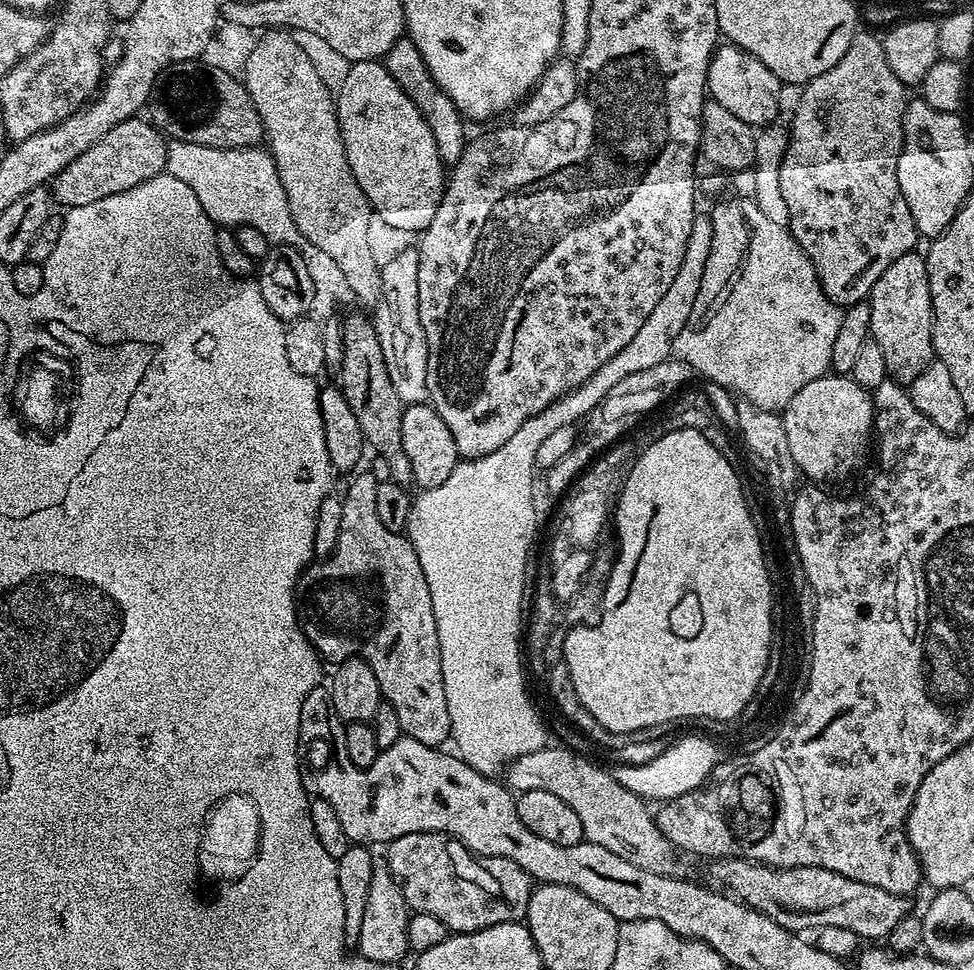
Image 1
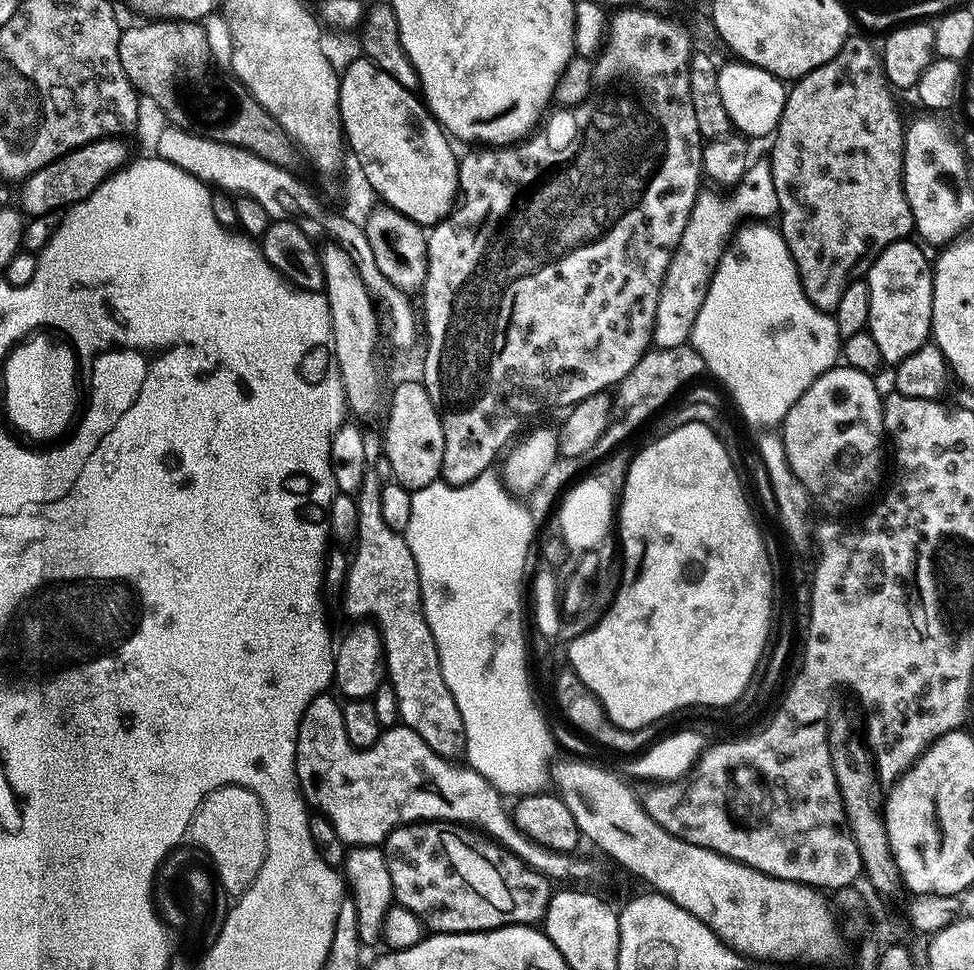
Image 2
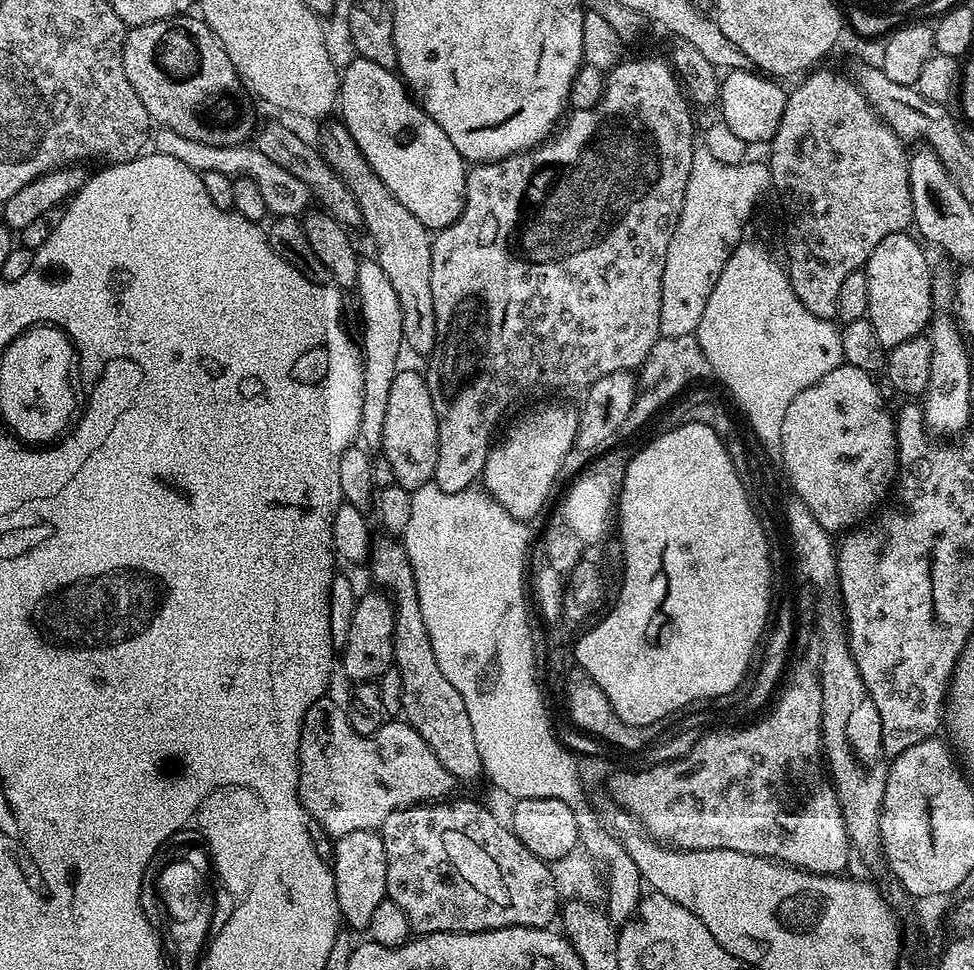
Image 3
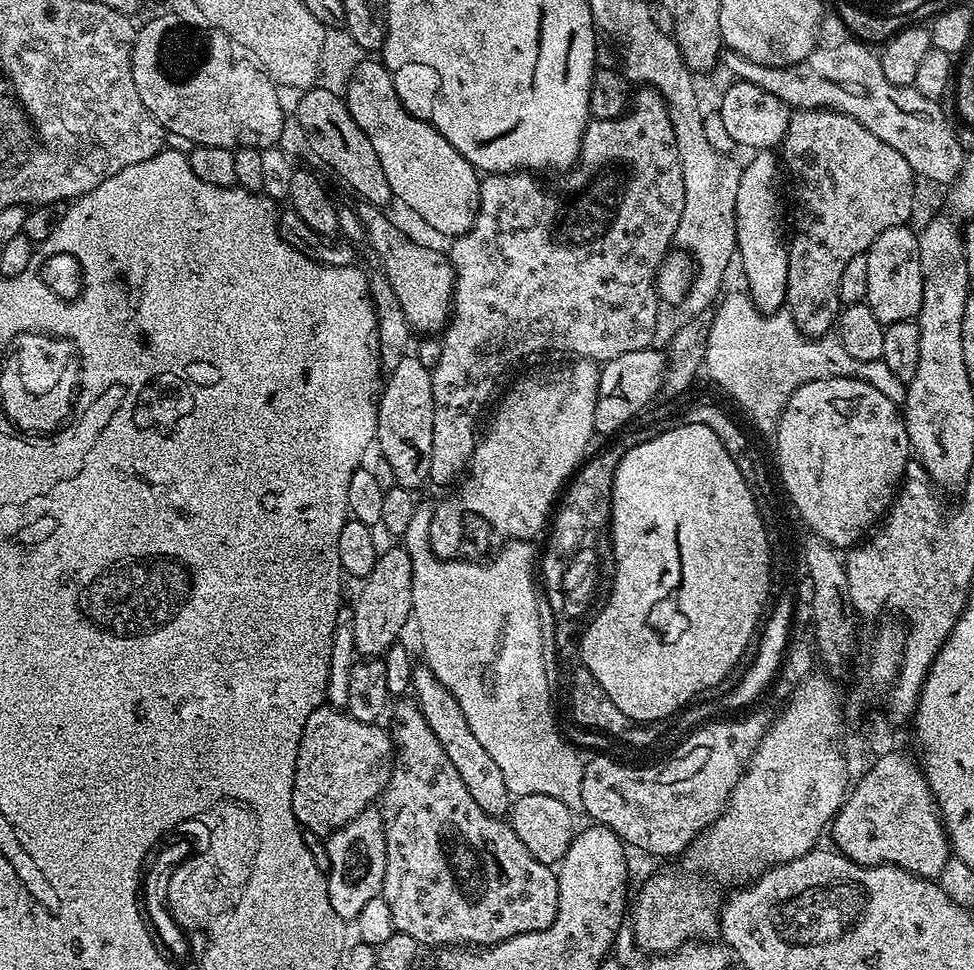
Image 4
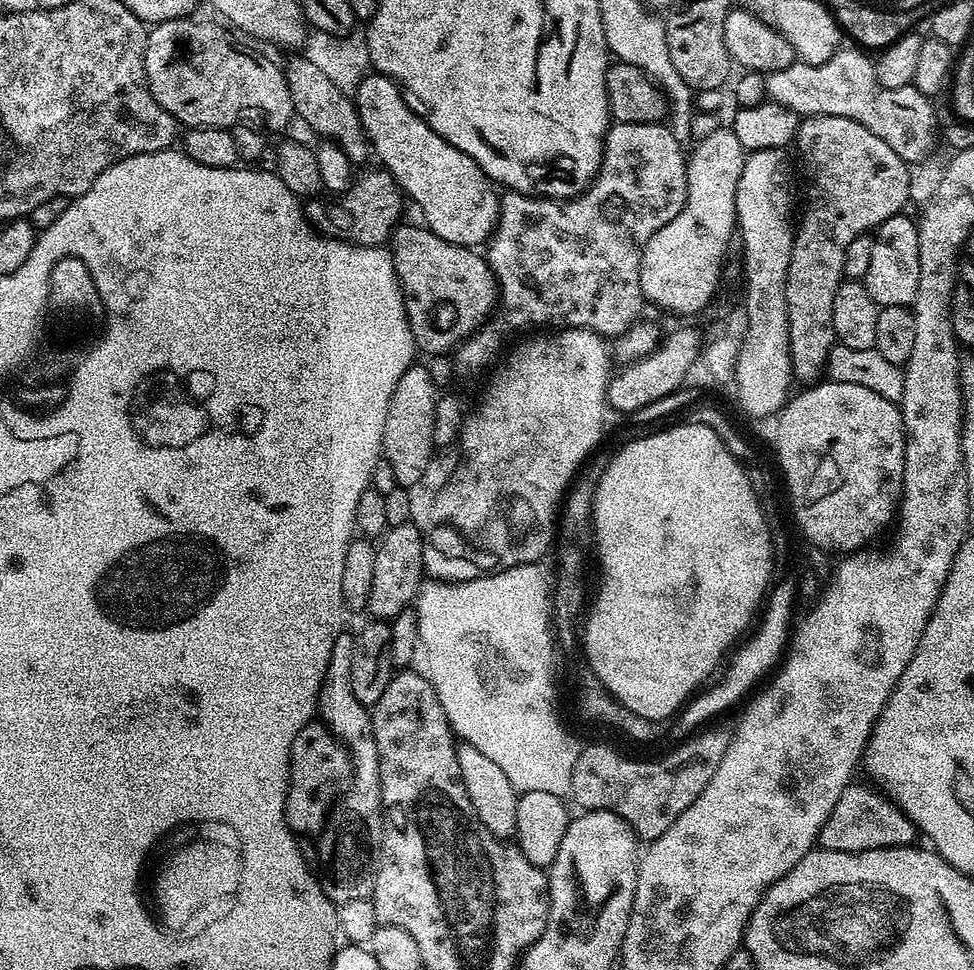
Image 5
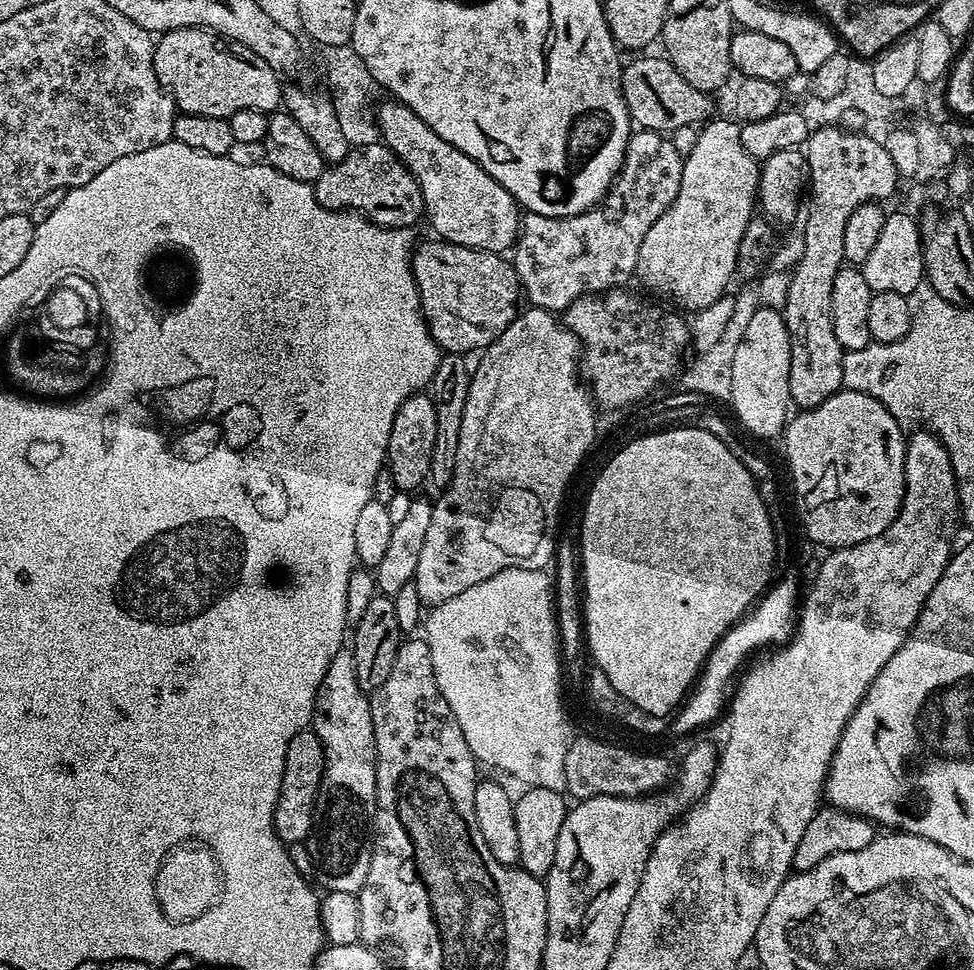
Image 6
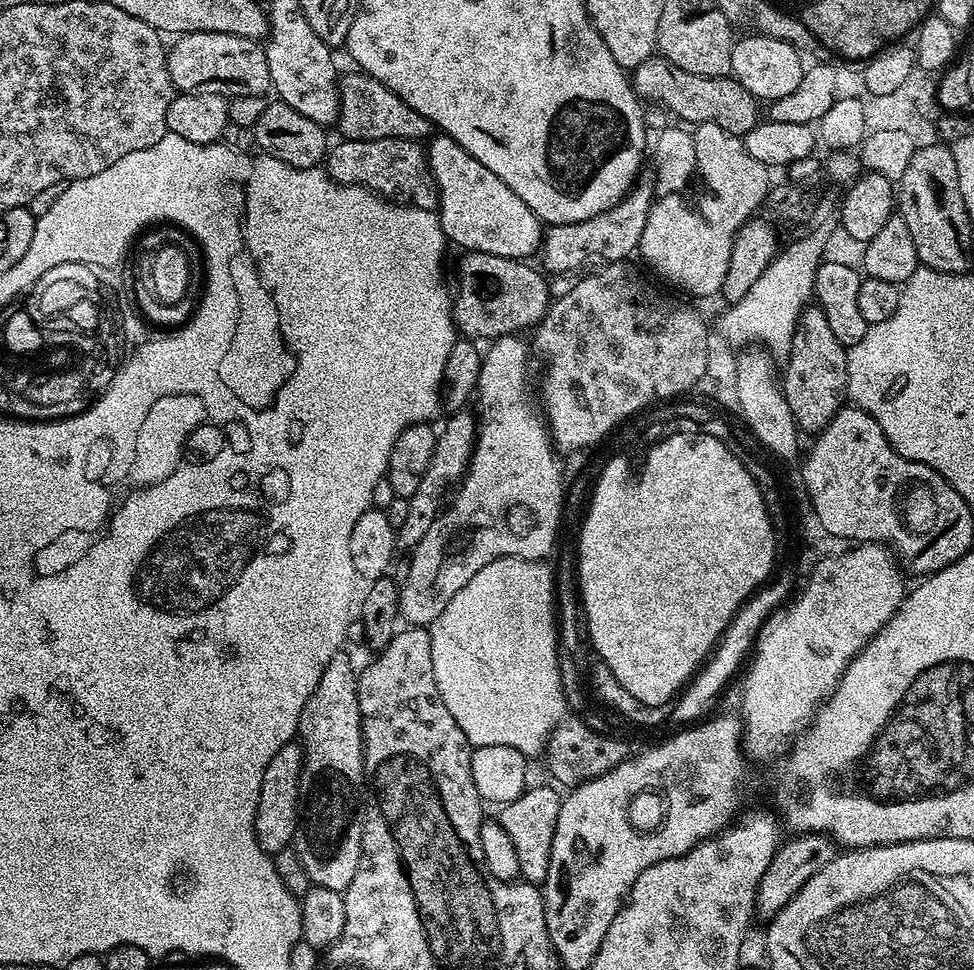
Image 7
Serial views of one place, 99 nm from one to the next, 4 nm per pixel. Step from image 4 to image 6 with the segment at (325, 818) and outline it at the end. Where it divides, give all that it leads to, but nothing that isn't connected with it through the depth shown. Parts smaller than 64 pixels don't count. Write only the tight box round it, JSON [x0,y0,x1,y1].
[272,730,324,845]

